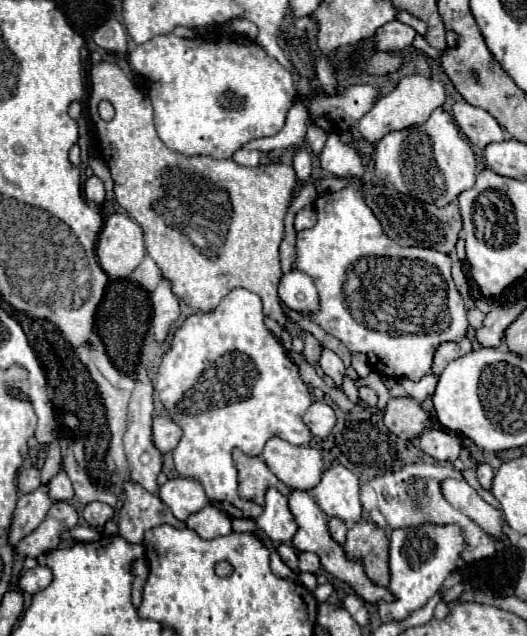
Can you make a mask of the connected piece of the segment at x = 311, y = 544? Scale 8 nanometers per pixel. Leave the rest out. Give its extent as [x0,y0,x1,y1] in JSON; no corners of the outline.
[290,490,392,604]

